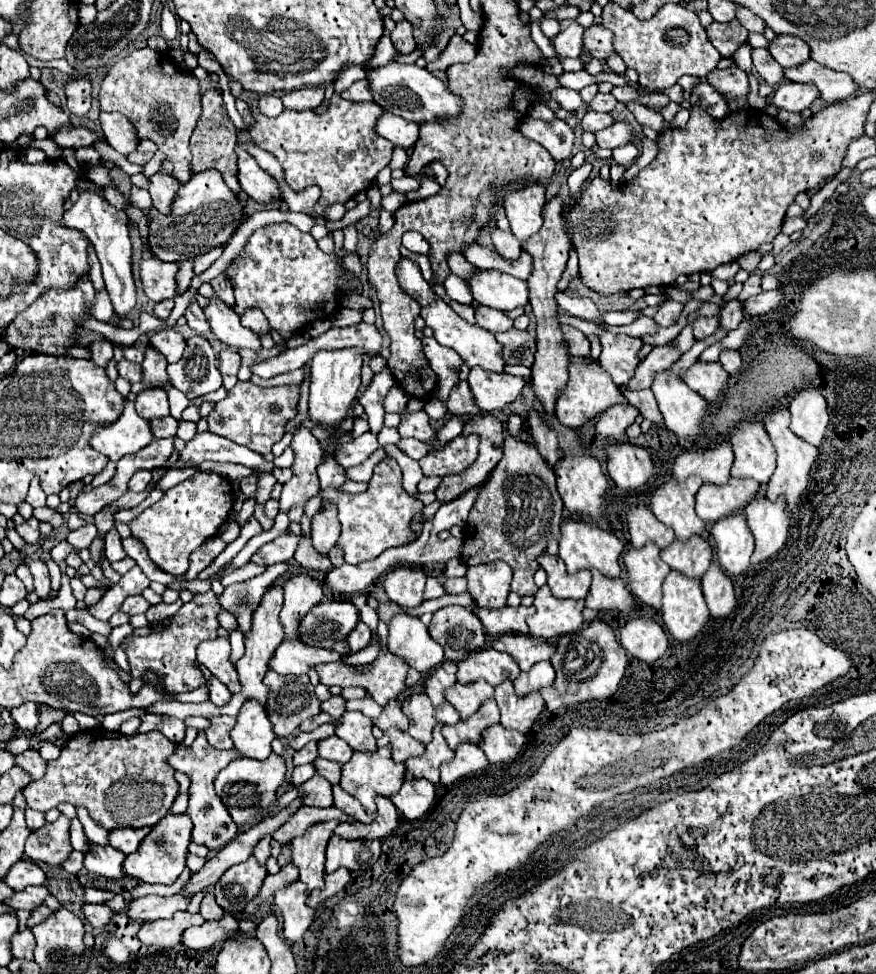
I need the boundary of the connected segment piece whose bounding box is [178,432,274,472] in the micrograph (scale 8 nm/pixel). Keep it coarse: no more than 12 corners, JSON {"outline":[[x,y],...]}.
{"outline":[[212,432],[178,452],[182,462],[230,462],[270,472],[272,462]]}

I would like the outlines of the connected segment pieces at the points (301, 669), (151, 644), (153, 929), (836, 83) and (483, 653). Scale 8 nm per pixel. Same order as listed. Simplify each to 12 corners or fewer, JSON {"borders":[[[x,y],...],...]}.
{"borders":[[[282,642],[270,658],[278,674],[306,674],[338,654]],[[196,594],[156,634],[128,636],[132,678],[170,694],[206,684],[196,648],[218,630],[218,596]],[[176,912],[168,920],[144,922],[142,944],[172,948],[188,926],[204,922],[200,914]],[[814,60],[784,68],[790,82],[814,84],[826,104],[856,94],[856,82]],[[492,648],[458,662],[458,682],[516,680],[516,660]]]}

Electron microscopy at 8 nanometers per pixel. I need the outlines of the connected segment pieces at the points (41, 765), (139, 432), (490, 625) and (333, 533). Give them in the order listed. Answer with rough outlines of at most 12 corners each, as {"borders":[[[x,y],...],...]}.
{"borders":[[[36,750],[16,756],[20,764],[38,780],[46,772],[48,762]],[[130,400],[116,422],[98,426],[90,446],[112,462],[152,442]],[[468,606],[490,636],[504,632],[528,634],[526,616],[534,606],[498,610]],[[334,504],[312,518],[312,542],[328,554],[340,536]]]}

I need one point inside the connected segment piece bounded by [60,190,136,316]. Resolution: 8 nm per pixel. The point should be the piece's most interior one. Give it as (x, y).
(105, 226)

